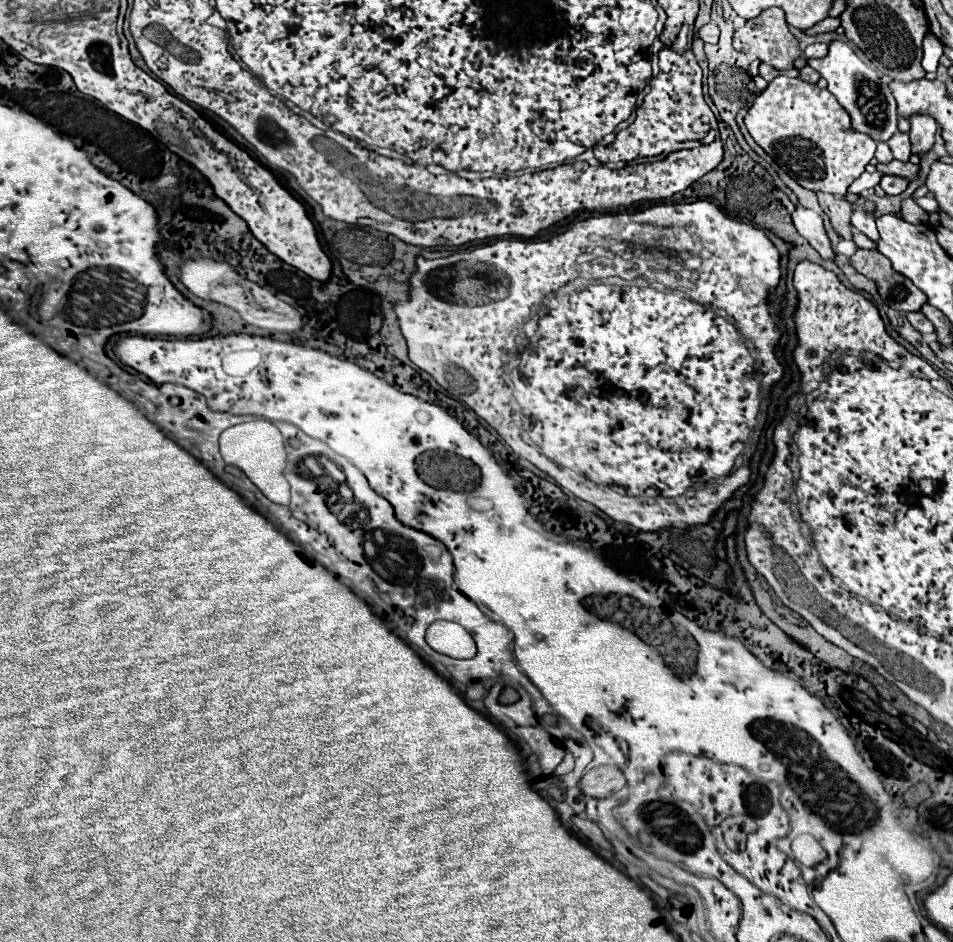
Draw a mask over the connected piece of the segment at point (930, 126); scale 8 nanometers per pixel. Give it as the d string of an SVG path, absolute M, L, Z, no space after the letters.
M912 114L910 120L910 142L912 152L928 152L934 144L934 132L936 132L936 120L928 114Z

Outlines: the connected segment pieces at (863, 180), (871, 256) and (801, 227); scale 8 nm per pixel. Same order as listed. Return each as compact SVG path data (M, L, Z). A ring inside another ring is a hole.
M864 172L862 176L858 176L858 178L856 178L856 180L850 184L848 192L858 192L858 194L862 194L864 190L874 188L874 186L880 182L880 176L882 176L882 172L874 172L874 174Z
M858 250L850 262L860 274L876 282L882 300L890 308L916 312L926 304L924 294L906 276L900 276L892 264L888 264L888 258L878 250Z
M798 206L796 212L792 214L792 220L794 220L794 226L798 230L798 234L802 238L808 240L808 244L824 258L824 260L834 260L836 252L830 244L830 238L824 230L824 222L822 222L822 216L814 210L808 210L804 206Z

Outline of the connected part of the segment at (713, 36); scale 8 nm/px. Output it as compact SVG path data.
M708 22L708 24L704 24L702 28L700 28L700 32L698 32L698 36L704 40L704 42L710 42L710 44L716 44L716 40L718 40L718 26L714 24L714 22Z

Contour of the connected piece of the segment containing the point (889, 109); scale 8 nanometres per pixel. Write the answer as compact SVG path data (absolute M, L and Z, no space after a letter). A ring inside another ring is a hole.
M840 40L828 42L828 54L818 60L808 60L808 66L812 66L826 82L828 82L828 92L836 96L836 100L846 108L846 112L852 118L852 124L858 132L864 132L872 136L874 140L888 140L896 130L898 122L898 112L896 112L896 100L890 92L890 88L880 80L878 72L866 66L854 50Z

